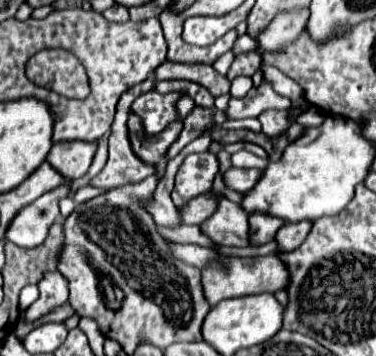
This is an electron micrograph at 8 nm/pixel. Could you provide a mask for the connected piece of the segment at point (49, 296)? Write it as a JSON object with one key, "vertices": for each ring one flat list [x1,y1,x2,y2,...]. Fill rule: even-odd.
{"vertices":[[59,271,45,273,45,277,39,281,39,291,41,291,39,299,27,311,21,313,21,321,33,323,67,303,69,291,67,291,67,283]]}

